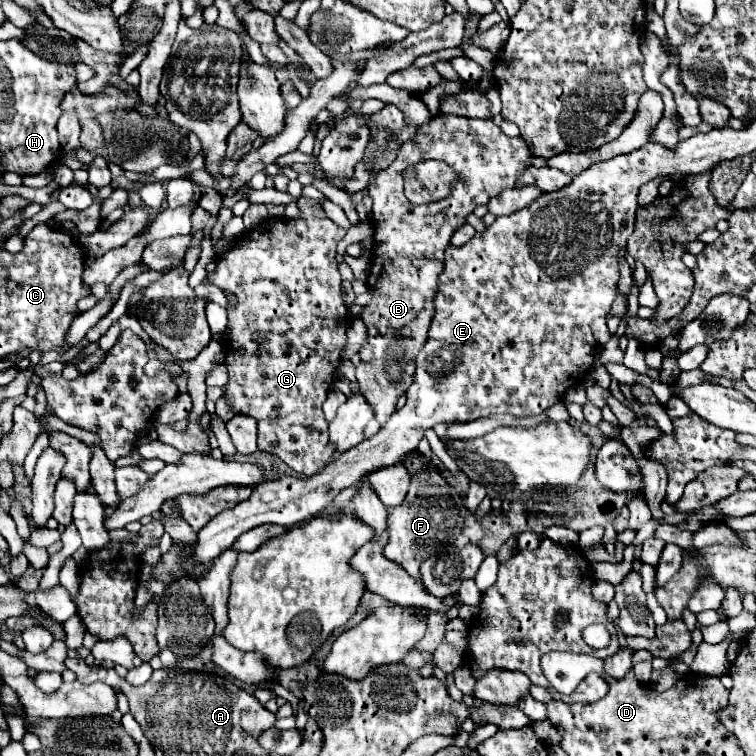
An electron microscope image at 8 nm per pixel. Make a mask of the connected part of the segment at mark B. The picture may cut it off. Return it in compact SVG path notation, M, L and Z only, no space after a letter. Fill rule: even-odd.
M438 115L438 117L434 117L430 123L422 125L422 127L416 131L416 137L400 147L398 159L396 159L388 169L382 169L382 171L374 177L374 181L370 183L368 195L374 199L374 209L372 209L372 219L370 219L370 223L372 223L372 227L374 227L374 249L372 249L372 265L370 265L370 273L368 273L366 283L368 283L368 289L370 289L370 293L372 293L372 301L364 307L364 311L362 311L362 315L360 315L360 319L362 319L364 325L366 325L368 339L364 341L364 345L362 345L360 351L358 351L358 355L360 355L360 365L356 367L356 379L358 379L358 385L360 385L360 389L364 391L364 395L368 395L368 401L372 403L374 411L396 411L398 395L404 395L404 393L408 391L408 387L412 385L414 369L416 369L416 355L420 353L420 349L424 347L424 343L426 343L426 339L428 339L428 329L430 329L430 323L432 323L432 317L434 317L434 295L436 295L436 287L438 287L438 275L444 271L444 251L446 251L446 247L450 245L452 233L466 225L468 215L472 215L478 205L488 205L488 201L490 201L492 197L496 197L500 191L504 191L504 189L508 189L508 187L514 187L516 175L518 175L520 171L524 171L524 169L530 167L530 157L532 157L532 153L528 151L528 145L524 143L524 139L522 139L522 137L508 137L508 135L504 135L502 129L500 129L492 119L470 119L470 117L460 117L460 115ZM428 159L438 159L438 161L448 163L448 165L456 171L456 187L454 187L454 189L450 191L450 195L444 197L442 201L434 201L434 203L426 203L426 205L414 205L414 203L410 203L410 201L406 199L406 195L404 195L402 171L404 171L406 167L414 165L414 163L420 163L420 161L426 161Z

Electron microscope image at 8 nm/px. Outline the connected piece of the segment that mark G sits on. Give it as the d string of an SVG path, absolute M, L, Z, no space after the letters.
M300 197L298 209L300 215L296 219L270 219L236 239L230 251L218 257L216 273L210 273L204 283L214 283L238 297L238 307L228 307L230 349L226 353L226 367L230 381L224 387L224 395L232 399L234 409L258 421L260 451L280 457L290 469L310 477L320 473L336 453L328 439L322 405L340 365L348 329L348 309L342 303L342 279L336 263L336 245L346 235L346 229L332 223L314 199Z

